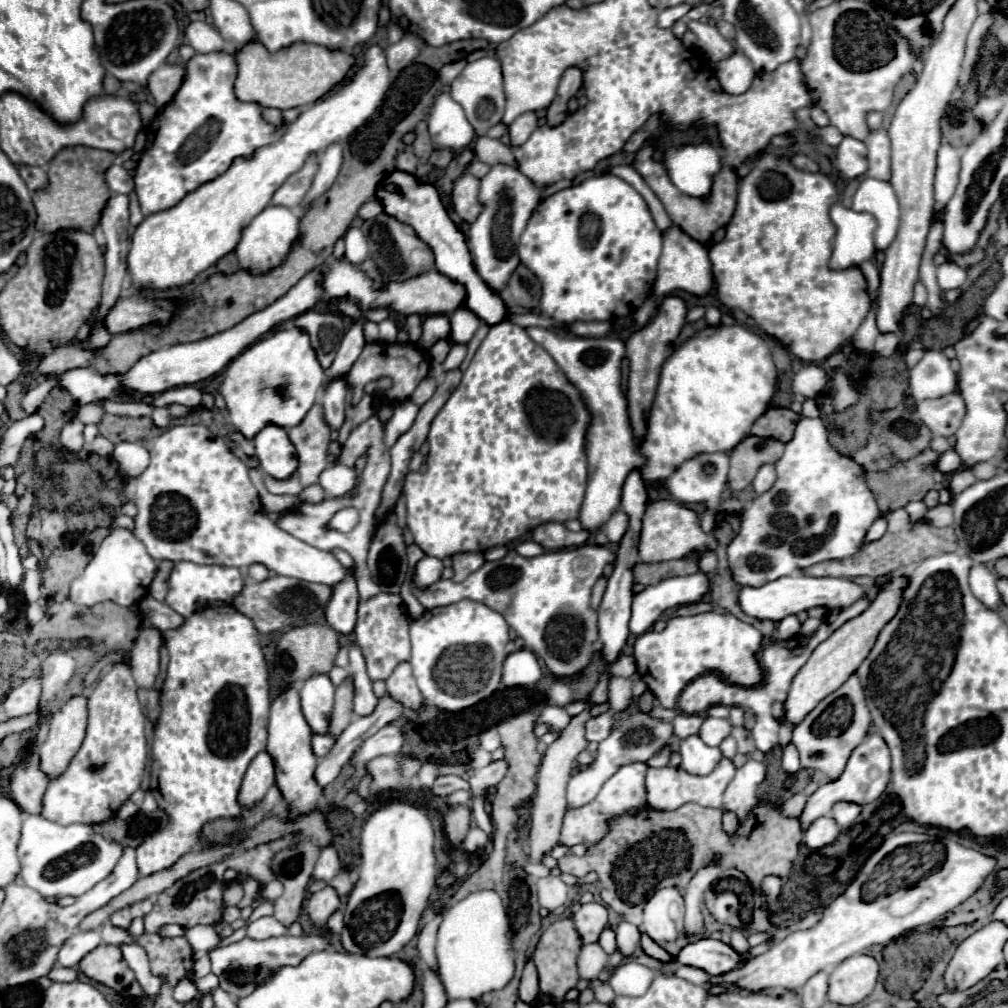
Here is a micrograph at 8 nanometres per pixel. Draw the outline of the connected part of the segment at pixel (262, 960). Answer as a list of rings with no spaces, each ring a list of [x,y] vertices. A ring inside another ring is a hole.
[[[280,935],[280,937],[270,937],[264,941],[252,941],[252,939],[242,939],[238,943],[230,945],[220,945],[208,953],[212,961],[212,973],[220,979],[220,987],[242,999],[248,997],[258,985],[262,985],[270,975],[274,975],[280,967],[286,965],[298,965],[306,955],[314,951],[328,949],[330,943],[322,935],[304,935],[304,937],[292,937],[292,935]]]

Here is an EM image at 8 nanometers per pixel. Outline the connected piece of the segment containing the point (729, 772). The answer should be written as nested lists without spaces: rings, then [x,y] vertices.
[[[726,757],[718,763],[718,767],[706,777],[692,777],[682,767],[664,767],[664,769],[648,769],[646,789],[648,789],[648,805],[658,811],[674,811],[690,801],[696,801],[702,807],[722,807],[722,793],[732,781],[736,767]]]

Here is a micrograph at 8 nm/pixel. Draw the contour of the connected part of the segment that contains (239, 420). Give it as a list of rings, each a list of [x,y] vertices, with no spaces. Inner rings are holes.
[[[298,327],[278,329],[260,337],[224,369],[220,393],[226,399],[226,417],[232,427],[248,439],[252,439],[268,423],[294,427],[314,405],[322,379],[324,369],[316,359],[310,337]]]

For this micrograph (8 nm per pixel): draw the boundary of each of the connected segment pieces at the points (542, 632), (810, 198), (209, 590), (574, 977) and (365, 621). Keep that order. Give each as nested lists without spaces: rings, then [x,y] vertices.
[[[600,545],[546,551],[530,559],[510,551],[500,561],[486,561],[462,583],[440,579],[426,589],[412,587],[412,593],[426,609],[450,605],[462,599],[474,599],[494,607],[524,639],[526,647],[546,663],[554,677],[574,677],[594,655],[592,645],[598,641],[598,613],[590,605],[590,593],[592,585],[602,575],[604,565],[610,561],[614,561],[614,553]]]
[[[764,153],[764,155],[760,155],[760,159],[752,167],[752,171],[740,181],[740,187],[738,187],[738,205],[736,205],[736,211],[734,211],[732,221],[726,227],[724,239],[718,241],[718,243],[714,243],[710,247],[710,251],[708,251],[710,253],[712,267],[714,267],[714,281],[716,281],[716,291],[718,291],[720,303],[726,305],[728,309],[740,309],[740,311],[744,311],[768,335],[772,335],[774,339],[778,339],[784,347],[788,347],[798,359],[802,359],[806,363],[822,363],[832,353],[836,353],[842,343],[846,343],[846,341],[850,341],[854,337],[856,329],[860,327],[860,323],[864,321],[866,313],[870,311],[870,297],[868,297],[868,291],[866,291],[866,279],[862,277],[862,271],[858,267],[848,267],[848,269],[840,269],[840,271],[834,271],[834,269],[828,267],[828,259],[830,259],[830,253],[832,253],[832,241],[834,241],[834,223],[830,219],[830,207],[836,201],[838,201],[836,185],[824,173],[800,171],[788,159],[782,159],[782,157]]]
[[[178,561],[172,575],[170,575],[170,597],[176,595],[178,611],[184,617],[194,613],[196,601],[216,601],[216,599],[230,599],[236,597],[244,587],[244,573],[238,567],[222,567],[222,565],[198,565],[190,561]]]
[[[570,917],[560,919],[556,923],[552,923],[540,937],[536,949],[534,949],[534,963],[538,967],[538,979],[540,979],[540,993],[548,999],[564,999],[566,993],[576,987],[576,983],[580,981],[578,969],[576,969],[576,959],[582,947],[582,939],[574,927],[574,921]]]
[[[378,593],[358,603],[358,621],[354,627],[354,639],[366,659],[366,671],[372,681],[386,681],[396,665],[410,661],[410,613],[400,595]]]

